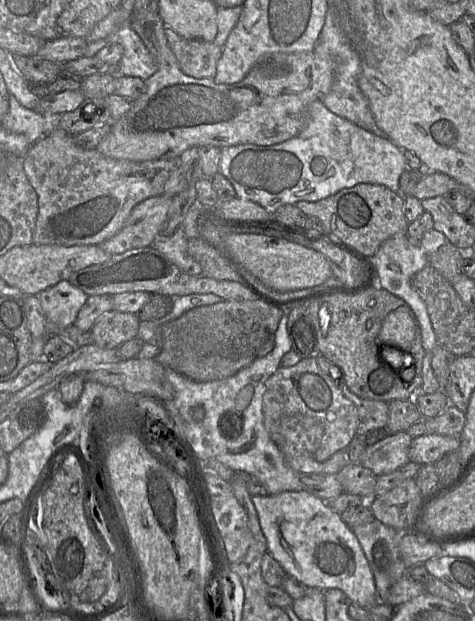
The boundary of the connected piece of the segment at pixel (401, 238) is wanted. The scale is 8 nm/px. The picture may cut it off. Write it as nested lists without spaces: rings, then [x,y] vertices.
[[[399,232],[381,244],[377,252],[372,256],[372,261],[377,271],[375,273],[375,284],[404,300],[411,314],[414,315],[417,328],[420,327],[424,350],[431,352],[437,345],[435,333],[426,305],[411,285],[411,278],[429,264],[429,255],[421,248],[419,243],[411,242],[406,232]]]

